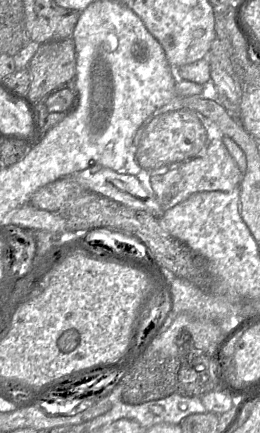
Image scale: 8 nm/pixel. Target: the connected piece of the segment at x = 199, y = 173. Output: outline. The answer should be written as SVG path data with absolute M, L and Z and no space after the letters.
M222 138L212 140L205 154L199 159L182 164L164 174L151 176L151 174L147 174L147 170L140 170L139 173L137 176L142 180L148 191L152 192L163 211L168 211L197 192L232 191L239 186L243 175L225 147Z

